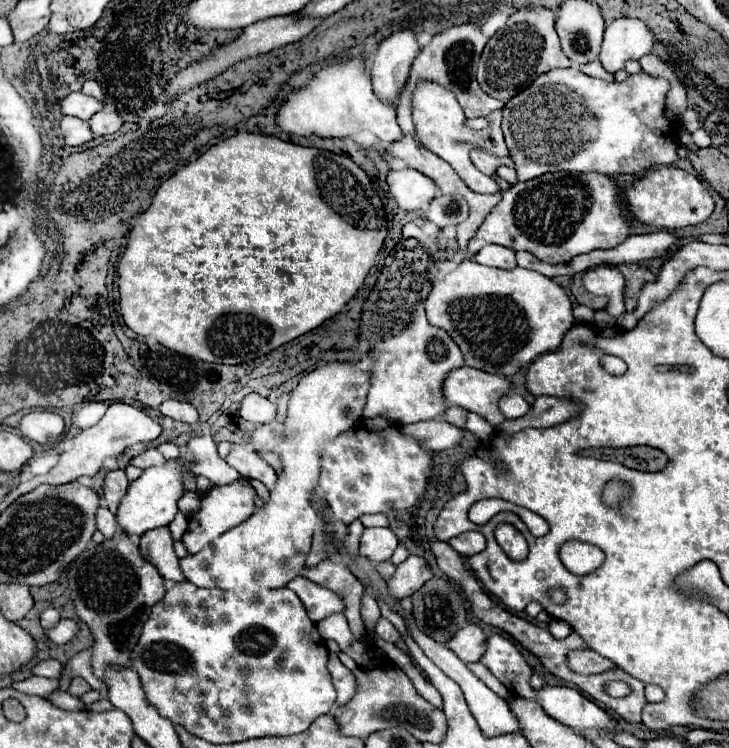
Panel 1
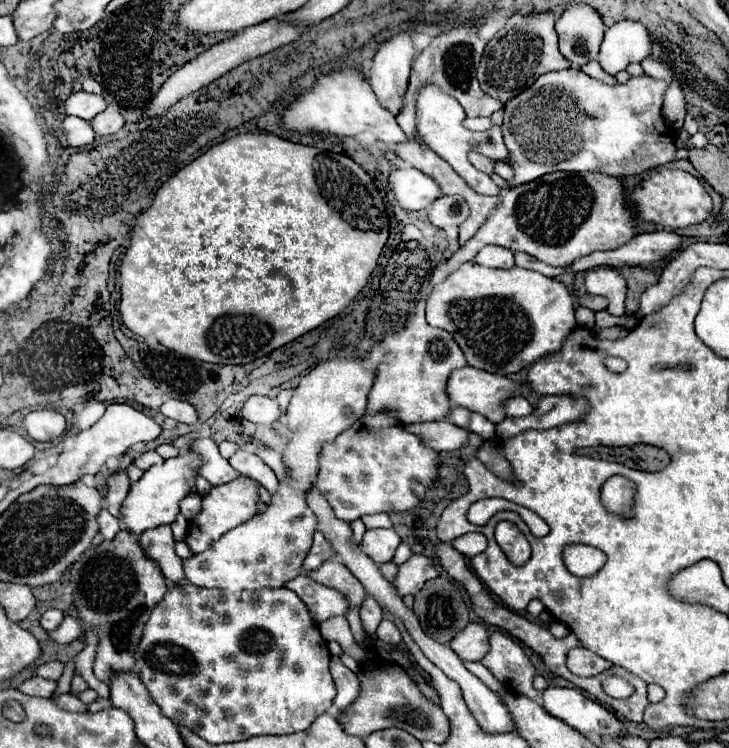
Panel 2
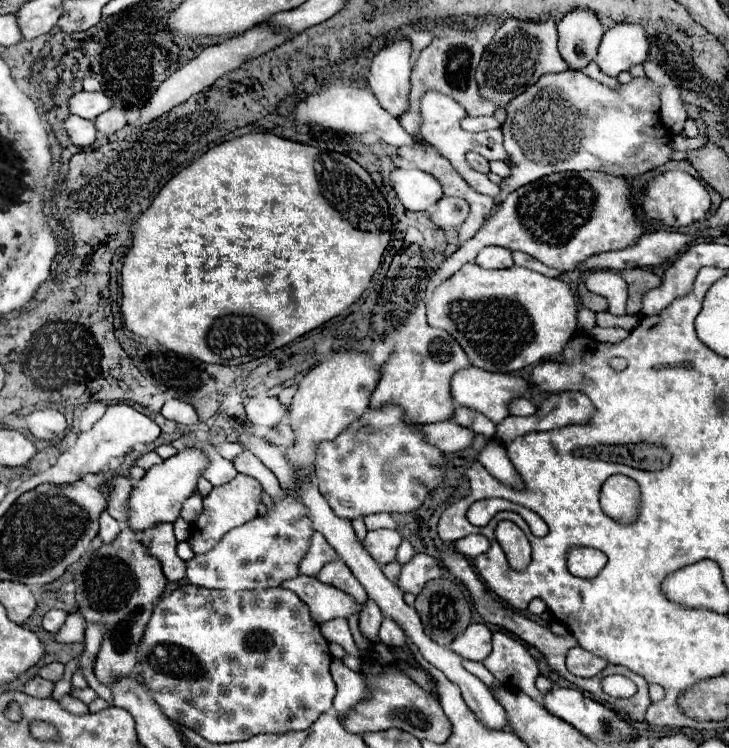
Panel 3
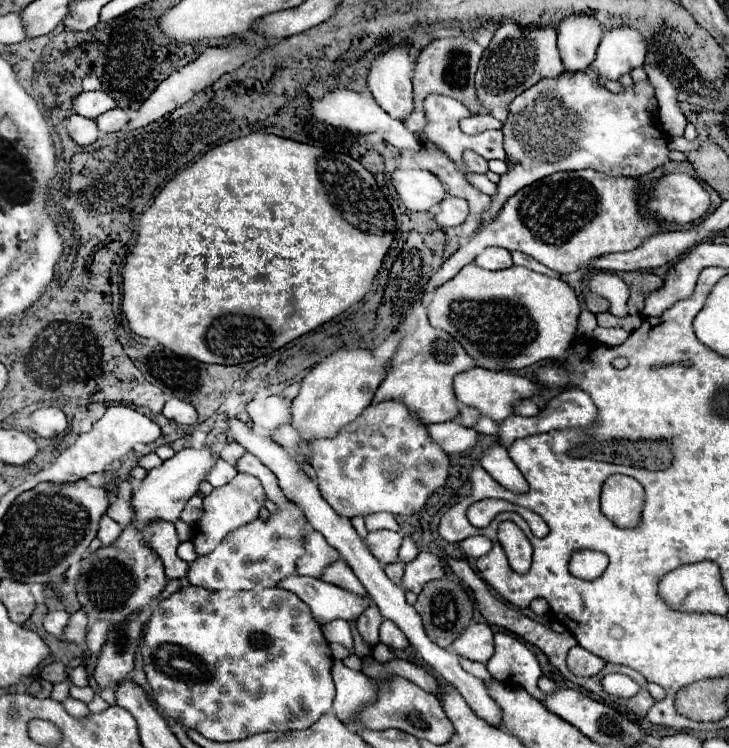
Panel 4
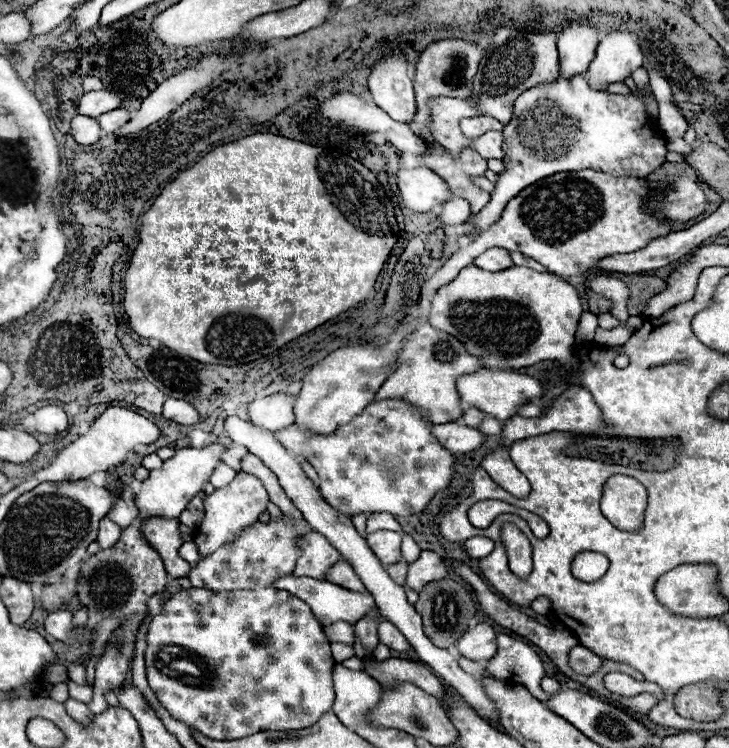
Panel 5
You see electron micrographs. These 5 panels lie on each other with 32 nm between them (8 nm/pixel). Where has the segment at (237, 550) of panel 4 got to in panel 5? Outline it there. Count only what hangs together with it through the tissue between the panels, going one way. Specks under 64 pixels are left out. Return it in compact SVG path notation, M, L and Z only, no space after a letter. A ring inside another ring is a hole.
M286 514L280 520L270 520L268 524L256 522L250 528L242 530L240 536L216 550L214 554L202 558L188 574L192 586L200 586L206 590L256 590L268 588L274 580L292 574L292 568L300 556L296 548L298 534L294 530L292 518Z

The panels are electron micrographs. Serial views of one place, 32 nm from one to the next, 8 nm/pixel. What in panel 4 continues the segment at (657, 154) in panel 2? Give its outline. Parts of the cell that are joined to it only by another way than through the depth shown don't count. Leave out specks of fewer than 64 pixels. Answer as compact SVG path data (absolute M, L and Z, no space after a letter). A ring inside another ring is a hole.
M560 74L540 80L536 86L520 94L504 124L504 150L508 172L500 176L492 204L482 212L480 228L490 224L504 200L514 196L526 184L532 184L554 172L568 170L598 170L610 176L644 176L668 162L668 136L656 126L650 106L656 104L654 88L648 80L636 82L620 94L614 94L582 74Z

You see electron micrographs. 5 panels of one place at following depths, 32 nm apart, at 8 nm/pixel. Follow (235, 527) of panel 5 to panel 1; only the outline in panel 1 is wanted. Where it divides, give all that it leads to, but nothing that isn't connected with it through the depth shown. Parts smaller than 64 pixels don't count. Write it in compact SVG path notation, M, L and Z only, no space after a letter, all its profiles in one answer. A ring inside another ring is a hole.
M240 478L232 484L226 484L226 486L214 486L208 494L204 494L202 498L202 506L200 506L200 512L196 512L190 520L188 520L188 530L186 534L182 536L182 542L186 544L188 552L190 554L196 554L200 552L208 542L216 540L216 536L222 536L224 532L228 532L230 528L238 526L240 522L248 520L254 512L256 512L256 490L254 486L250 484L248 478Z

